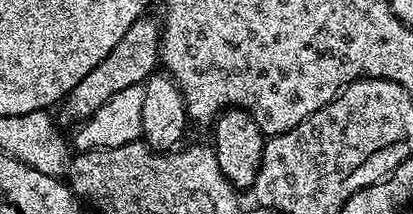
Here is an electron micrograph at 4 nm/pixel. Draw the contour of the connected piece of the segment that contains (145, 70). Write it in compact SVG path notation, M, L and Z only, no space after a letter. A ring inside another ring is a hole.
M152 16L134 20L134 24L130 24L130 28L126 31L126 36L122 36L122 40L118 40L118 44L114 44L110 56L106 56L106 60L102 60L86 76L82 76L82 80L78 80L76 87L68 93L62 106L65 116L73 124L79 124L94 112L98 112L98 108L102 108L102 104L106 104L106 100L110 100L118 92L122 92L122 88L139 86L147 82L148 78L158 70L160 32L161 27L158 25L157 19L155 22Z

